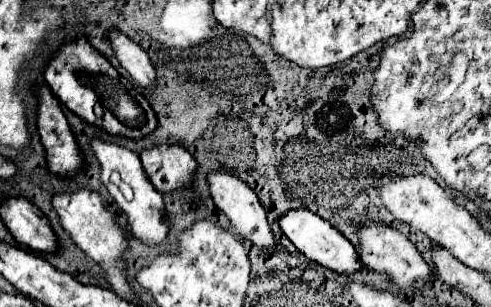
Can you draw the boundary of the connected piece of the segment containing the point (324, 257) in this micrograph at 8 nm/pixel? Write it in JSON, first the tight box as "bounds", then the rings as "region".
{"bounds":[279,208,363,274],"region":[[[297,208],[297,210],[289,210],[289,212],[281,214],[279,226],[281,226],[283,234],[295,244],[295,248],[299,252],[303,252],[309,260],[313,260],[325,268],[331,268],[335,272],[347,272],[347,274],[363,268],[353,244],[339,230],[335,230],[327,220],[321,220],[321,216],[309,212],[307,208]]]}

